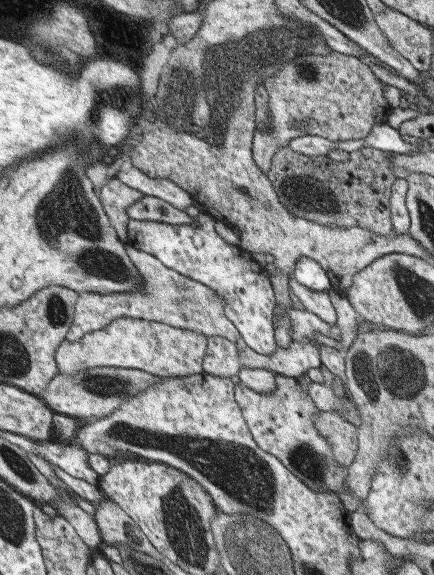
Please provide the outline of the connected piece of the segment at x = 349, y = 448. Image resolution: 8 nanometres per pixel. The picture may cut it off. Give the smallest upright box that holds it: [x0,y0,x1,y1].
[315,410,359,468]

